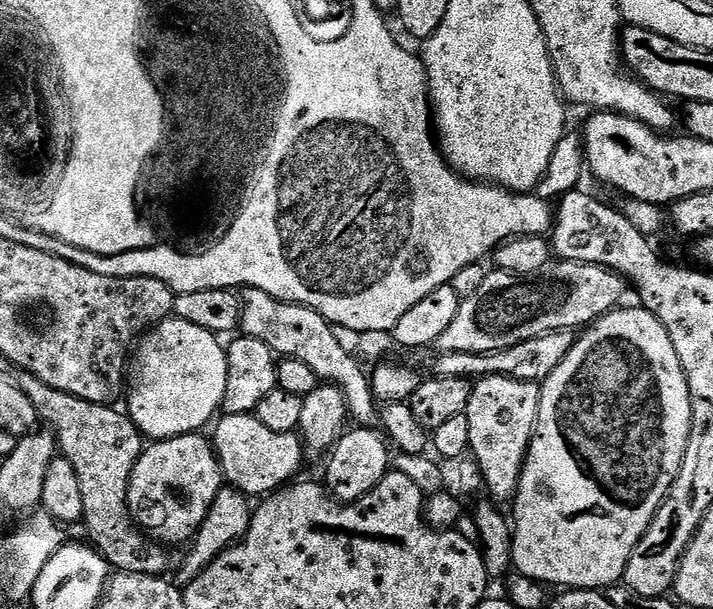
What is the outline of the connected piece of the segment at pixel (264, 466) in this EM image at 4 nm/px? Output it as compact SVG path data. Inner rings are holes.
M246 412L234 414L233 416L221 415L215 421L215 428L216 433L211 433L210 439L213 448L216 449L216 456L220 460L220 470L224 473L225 481L236 491L244 493L249 498L263 498L285 487L293 478L299 477L296 475L299 474L300 467L304 464L306 449L303 439L296 432L275 432L270 430L267 426L262 426L262 422L258 422L255 414Z

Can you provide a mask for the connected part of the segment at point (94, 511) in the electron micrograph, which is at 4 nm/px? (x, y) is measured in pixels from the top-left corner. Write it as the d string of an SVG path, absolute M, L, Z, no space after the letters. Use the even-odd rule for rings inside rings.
M15 366L9 367L7 379L18 386L18 390L25 392L34 402L34 410L41 421L44 420L51 428L56 438L59 455L70 462L78 482L82 486L82 510L84 518L82 528L88 531L87 539L91 547L95 548L116 572L137 572L151 576L164 576L168 568L169 549L165 545L147 537L135 524L128 512L128 483L134 474L134 466L146 447L145 437L140 435L136 424L128 417L127 411L116 409L116 406L86 402L77 396L54 390L46 386L46 382L39 380L34 374L24 372Z

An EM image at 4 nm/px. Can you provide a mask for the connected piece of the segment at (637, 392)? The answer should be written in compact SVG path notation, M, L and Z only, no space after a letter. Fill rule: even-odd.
M643 306L624 307L617 307L595 321L583 333L585 336L581 335L577 339L570 354L566 354L562 366L558 366L558 370L554 370L554 374L550 374L547 380L543 381L540 389L540 413L536 419L536 432L532 436L532 444L528 447L528 457L524 460L524 469L520 475L514 501L516 520L514 518L512 528L511 565L526 579L537 580L540 584L561 584L559 587L564 590L573 588L607 590L619 585L624 579L626 562L634 546L638 546L650 522L656 517L656 511L667 498L668 491L671 490L672 483L682 466L682 458L686 454L692 425L692 399L688 379L682 370L682 362L678 362L678 354L674 350L674 342L670 342L670 334L666 334L660 319L647 312Z

